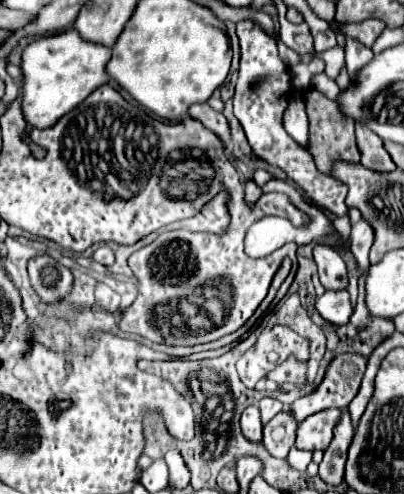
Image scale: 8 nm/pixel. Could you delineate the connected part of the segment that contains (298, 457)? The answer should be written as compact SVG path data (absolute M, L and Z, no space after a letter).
M291 449L289 455L287 455L287 461L293 469L299 469L299 471L305 471L307 465L311 463L311 453L309 451L299 451L299 449Z

